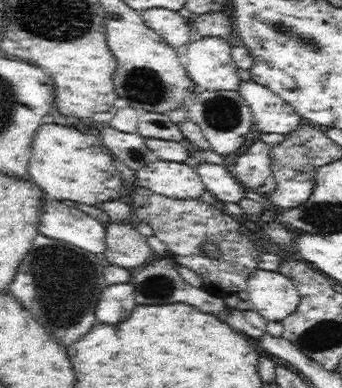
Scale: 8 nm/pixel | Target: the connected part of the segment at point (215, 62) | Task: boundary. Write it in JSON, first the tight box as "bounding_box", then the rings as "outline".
{"bounding_box":[185,37,242,91],"outline":[[[202,37],[189,42],[185,68],[200,90],[237,91],[242,80],[231,48],[228,38],[224,37]]]}

